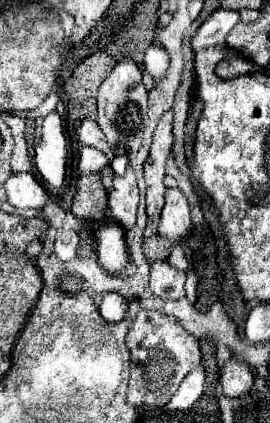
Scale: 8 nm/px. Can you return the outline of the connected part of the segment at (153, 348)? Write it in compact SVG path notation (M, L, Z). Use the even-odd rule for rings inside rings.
M140 311L134 319L132 329L126 335L126 345L130 349L130 385L128 403L134 407L162 407L178 391L182 379L200 365L200 345L198 339L184 331L184 327L170 315L160 311Z

